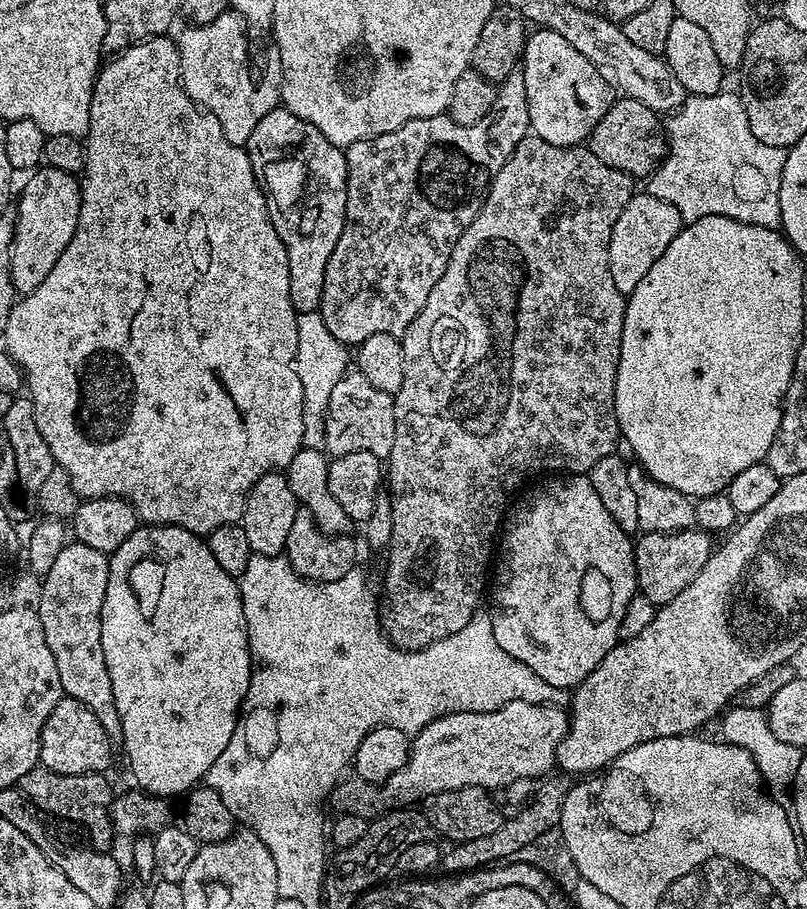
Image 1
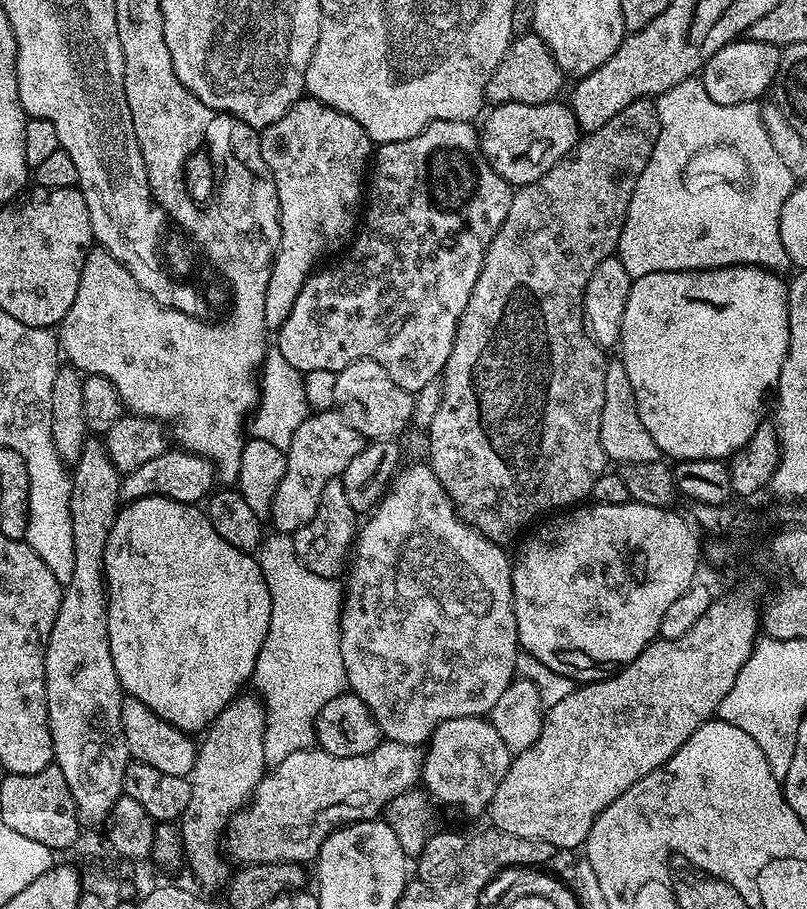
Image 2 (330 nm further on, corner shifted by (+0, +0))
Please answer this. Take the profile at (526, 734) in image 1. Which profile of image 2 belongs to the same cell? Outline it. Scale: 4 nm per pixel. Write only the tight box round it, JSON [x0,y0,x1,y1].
[222,739,424,864]

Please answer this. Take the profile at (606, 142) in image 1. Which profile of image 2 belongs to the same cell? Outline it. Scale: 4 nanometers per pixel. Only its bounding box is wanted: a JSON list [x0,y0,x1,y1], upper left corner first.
[479,102,582,186]

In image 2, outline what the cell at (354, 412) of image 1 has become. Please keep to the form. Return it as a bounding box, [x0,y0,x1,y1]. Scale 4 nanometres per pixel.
[270,410,365,534]

